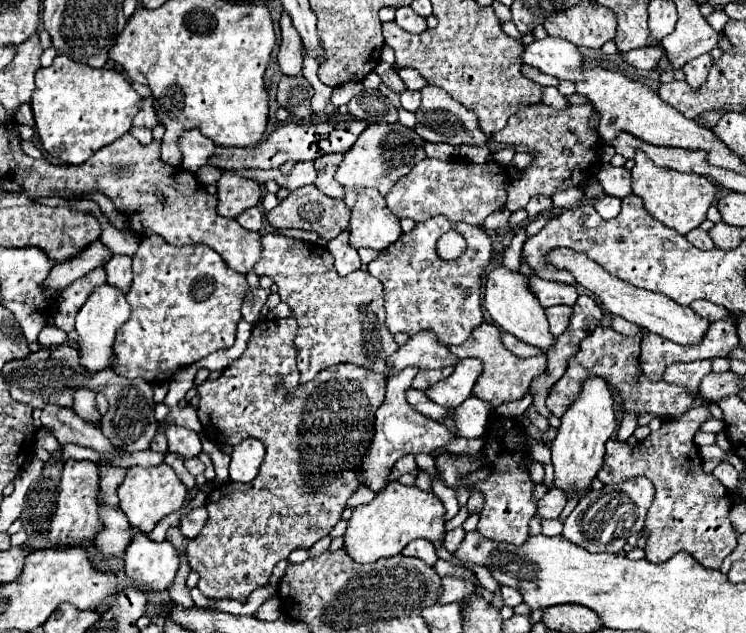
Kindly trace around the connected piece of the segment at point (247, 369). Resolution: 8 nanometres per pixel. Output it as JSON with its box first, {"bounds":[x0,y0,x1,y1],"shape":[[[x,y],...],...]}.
{"bounds":[187,317,385,601],"shape":[[[287,317],[287,319],[281,319],[281,321],[273,321],[273,319],[263,319],[259,321],[255,327],[253,327],[253,333],[251,333],[251,339],[247,343],[247,349],[245,353],[235,359],[225,371],[223,375],[217,379],[217,381],[205,381],[203,385],[197,387],[197,393],[199,393],[199,409],[197,409],[197,415],[199,415],[199,421],[203,425],[203,435],[213,441],[215,445],[223,447],[223,445],[235,446],[239,444],[243,439],[252,437],[253,439],[259,439],[267,453],[265,453],[265,465],[261,465],[261,473],[257,475],[257,479],[253,479],[251,483],[225,483],[225,485],[219,485],[215,487],[209,497],[207,497],[207,511],[209,511],[209,521],[207,525],[203,527],[203,531],[189,541],[187,545],[187,557],[189,557],[189,565],[193,571],[199,573],[199,591],[211,599],[237,599],[237,601],[245,601],[251,591],[255,591],[257,587],[263,587],[267,585],[269,577],[271,577],[271,571],[273,567],[277,565],[277,561],[281,559],[287,559],[291,551],[295,549],[309,549],[315,541],[319,541],[321,537],[325,537],[333,525],[339,521],[343,509],[345,509],[345,503],[347,499],[353,495],[353,491],[359,487],[359,481],[355,477],[355,473],[351,471],[365,455],[369,443],[371,443],[371,437],[373,437],[373,417],[375,417],[375,411],[377,407],[383,403],[385,399],[385,375],[383,373],[375,373],[375,371],[365,371],[363,367],[357,367],[357,365],[351,365],[351,363],[339,363],[335,367],[327,367],[323,373],[319,373],[319,377],[315,377],[313,381],[305,383],[305,385],[299,385],[297,379],[299,377],[289,377],[293,373],[297,373],[297,361],[295,361],[295,345],[293,345],[293,339],[295,339],[295,333],[297,333],[297,321],[293,317]]]}

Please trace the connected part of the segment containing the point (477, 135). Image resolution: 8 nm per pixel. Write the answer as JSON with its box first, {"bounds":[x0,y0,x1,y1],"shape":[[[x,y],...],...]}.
{"bounds":[415,85,489,147],"shape":[[[425,85],[421,89],[423,101],[417,115],[417,125],[415,131],[419,133],[419,137],[433,141],[433,143],[449,143],[455,147],[461,145],[477,145],[477,147],[485,147],[489,141],[489,135],[485,135],[483,131],[479,131],[479,121],[475,117],[475,113],[471,113],[469,109],[465,109],[463,105],[459,105],[459,101],[455,101],[451,95],[447,95],[443,89],[433,87],[433,85]]]}

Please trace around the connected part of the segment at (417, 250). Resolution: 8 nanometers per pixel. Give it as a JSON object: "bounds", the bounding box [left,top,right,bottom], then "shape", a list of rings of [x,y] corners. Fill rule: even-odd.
{"bounds":[369,215,493,345],"shape":[[[443,215],[431,217],[423,223],[417,223],[411,233],[403,233],[393,245],[383,249],[375,261],[369,263],[369,273],[377,277],[385,287],[385,323],[387,329],[395,333],[407,333],[409,337],[419,331],[433,331],[437,335],[437,341],[441,345],[461,345],[471,331],[483,321],[483,309],[481,309],[481,277],[485,273],[485,267],[489,265],[493,257],[493,245],[489,235],[483,227],[473,227],[467,223],[451,223]],[[449,229],[459,231],[467,241],[467,251],[455,259],[455,261],[443,261],[437,257],[435,243],[437,239],[447,233]]]}

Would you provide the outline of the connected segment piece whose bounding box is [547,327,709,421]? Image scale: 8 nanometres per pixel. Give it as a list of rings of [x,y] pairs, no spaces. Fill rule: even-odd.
[[[597,327],[591,335],[587,335],[583,339],[581,349],[569,361],[565,375],[553,385],[553,389],[547,397],[549,411],[555,417],[561,417],[569,409],[569,405],[575,401],[575,397],[579,395],[579,389],[583,385],[583,379],[587,379],[589,375],[597,375],[615,387],[615,391],[623,399],[623,403],[621,403],[623,413],[635,413],[635,415],[651,413],[657,419],[671,421],[671,419],[679,419],[683,413],[687,413],[687,409],[693,409],[695,405],[709,403],[699,391],[687,393],[687,389],[679,387],[679,385],[669,385],[665,381],[657,381],[657,383],[647,381],[647,377],[643,377],[643,373],[639,369],[639,361],[637,361],[639,359],[639,343],[641,343],[641,333],[627,337],[627,335],[613,331],[611,327]]]

